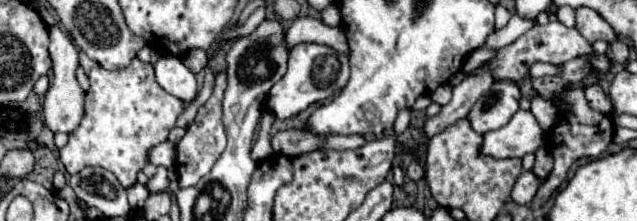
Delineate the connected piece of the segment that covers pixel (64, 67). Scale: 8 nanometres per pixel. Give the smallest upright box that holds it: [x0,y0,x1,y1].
[43,26,85,132]

